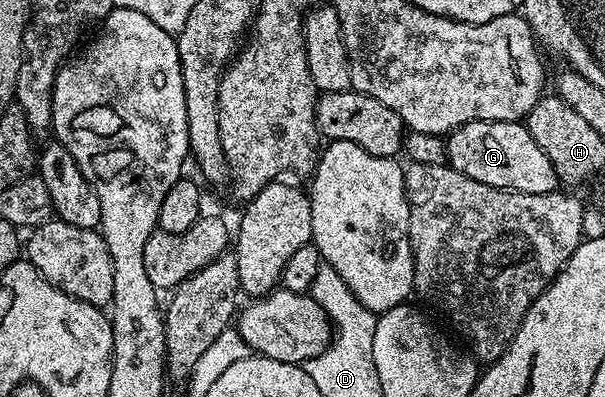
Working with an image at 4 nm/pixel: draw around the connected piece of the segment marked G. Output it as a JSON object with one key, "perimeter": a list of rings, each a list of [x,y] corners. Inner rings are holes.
{"perimeter":[[[517,121],[465,123],[446,134],[445,144],[447,164],[461,171],[461,175],[477,179],[477,183],[529,195],[545,195],[560,188],[559,176],[557,171],[553,171],[553,163],[549,163],[545,151],[533,143],[533,135],[529,135],[526,124]]]}

